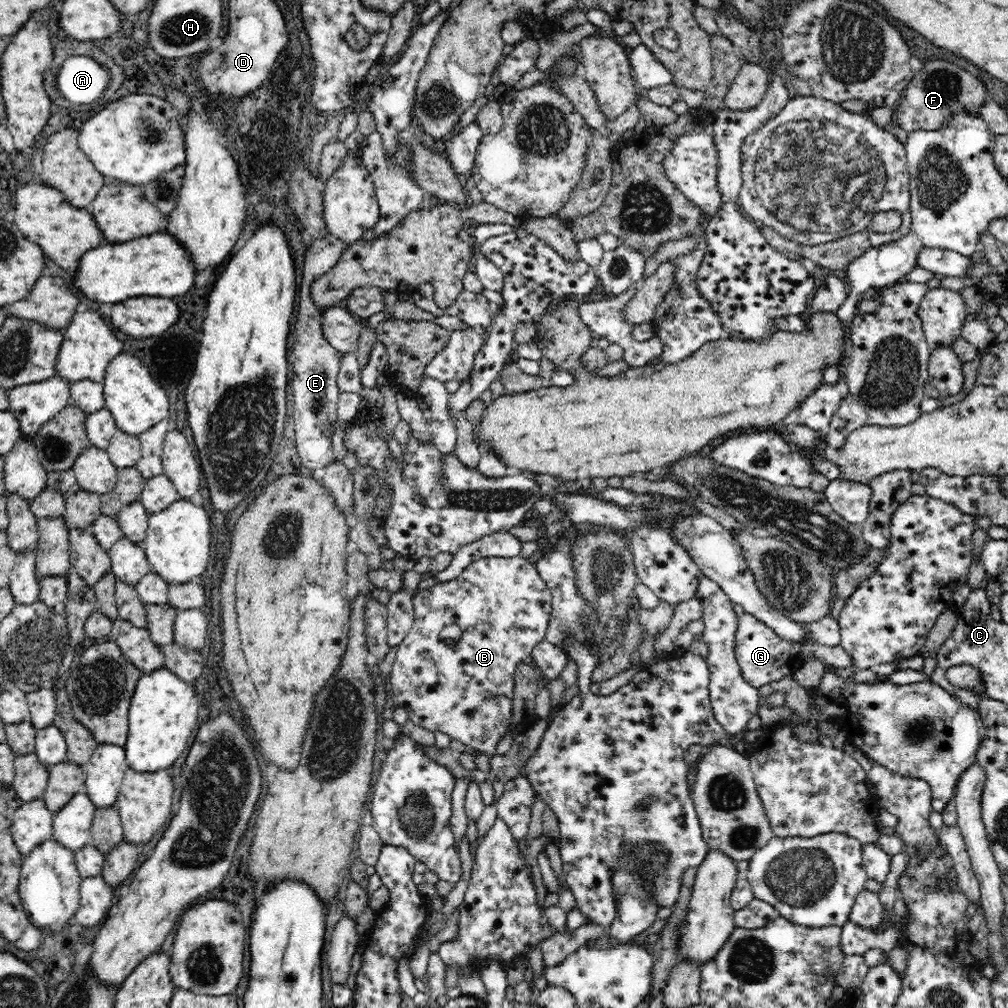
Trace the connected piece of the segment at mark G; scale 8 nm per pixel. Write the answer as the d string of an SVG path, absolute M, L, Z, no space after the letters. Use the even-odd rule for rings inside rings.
M743 613L737 620L735 640L735 657L742 671L744 680L754 688L760 688L768 682L782 680L784 676L792 676L797 668L804 662L800 651L800 643L788 641L777 635L774 630L766 626L750 613Z

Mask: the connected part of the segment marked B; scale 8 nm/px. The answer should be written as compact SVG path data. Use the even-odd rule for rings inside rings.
M488 556L480 560L475 560L460 576L454 580L447 580L446 582L436 582L434 586L428 587L427 590L417 590L413 595L414 605L414 622L404 637L404 640L398 645L398 651L395 661L392 665L392 670L388 676L389 692L394 702L404 708L408 714L409 719L419 727L428 729L429 731L440 731L447 734L452 739L460 741L463 745L472 748L472 752L488 756L492 758L496 755L496 748L498 742L508 734L511 728L511 718L513 712L513 690L514 690L514 675L517 671L517 664L522 661L528 662L531 659L531 652L538 642L545 640L546 631L550 622L552 612L552 595L544 579L538 574L535 563L530 563L529 559L523 557L512 556L510 558L502 558L500 556ZM446 626L458 626L462 630L460 638L454 644L446 644L440 638L440 632Z

